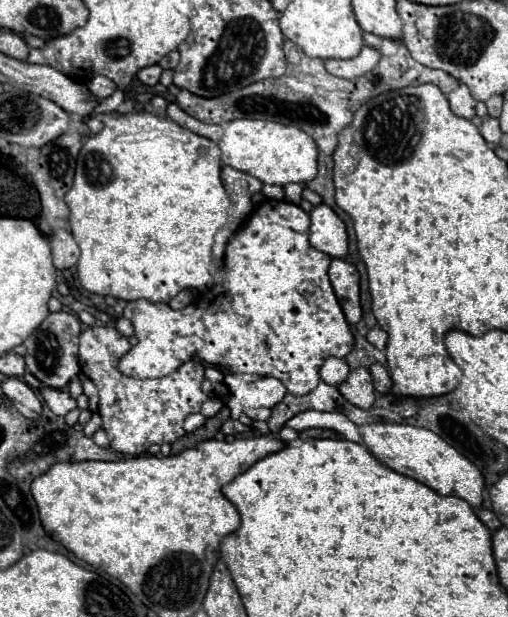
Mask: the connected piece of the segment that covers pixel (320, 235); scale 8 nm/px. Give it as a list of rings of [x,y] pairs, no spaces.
[[[319,204],[313,208],[309,240],[317,250],[327,252],[329,256],[339,256],[339,258],[347,256],[349,250],[347,228],[329,204]]]

